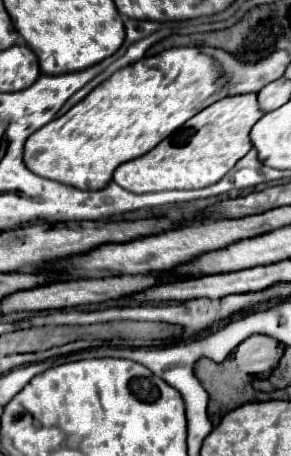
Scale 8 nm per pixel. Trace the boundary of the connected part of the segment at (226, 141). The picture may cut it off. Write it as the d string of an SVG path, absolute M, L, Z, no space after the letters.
M256 94L222 98L190 118L178 132L162 140L146 156L122 164L114 172L114 182L136 194L160 190L194 190L216 184L234 168L240 158L250 152L250 130L262 116L264 112L258 108Z

